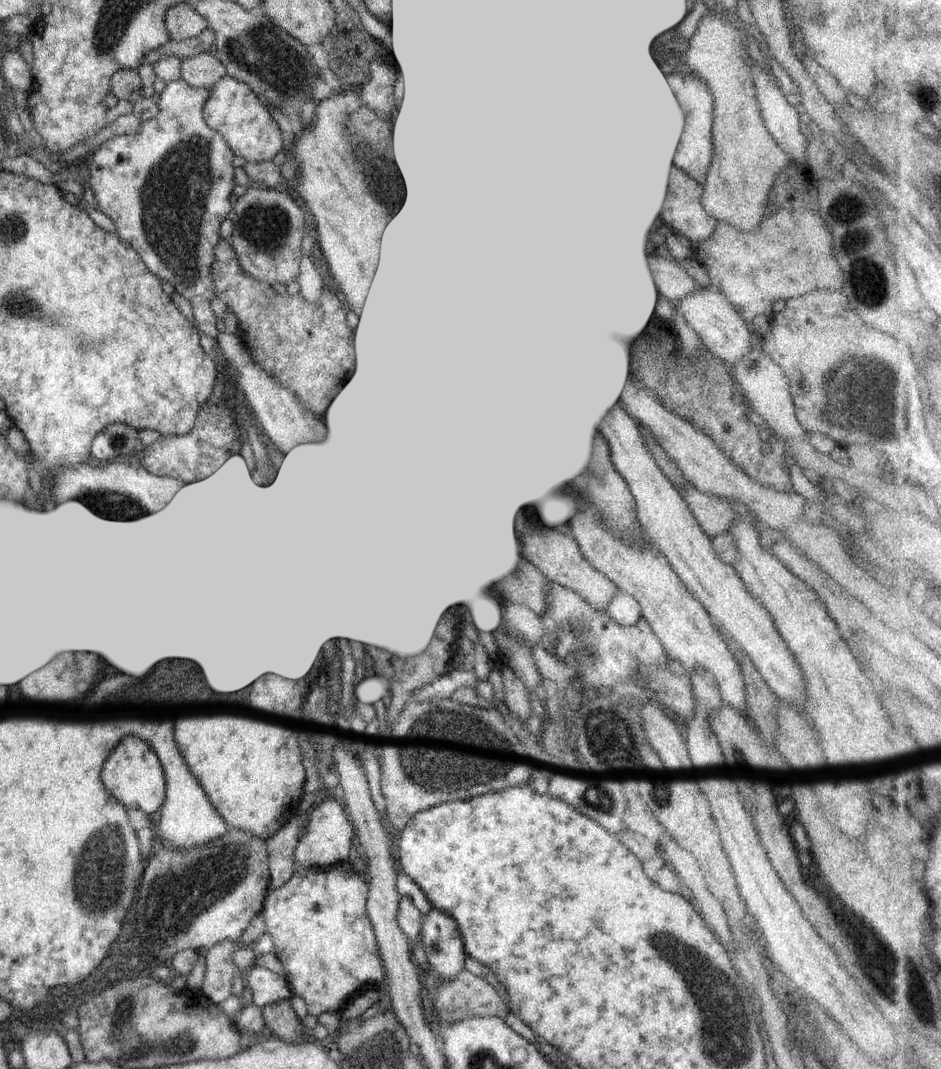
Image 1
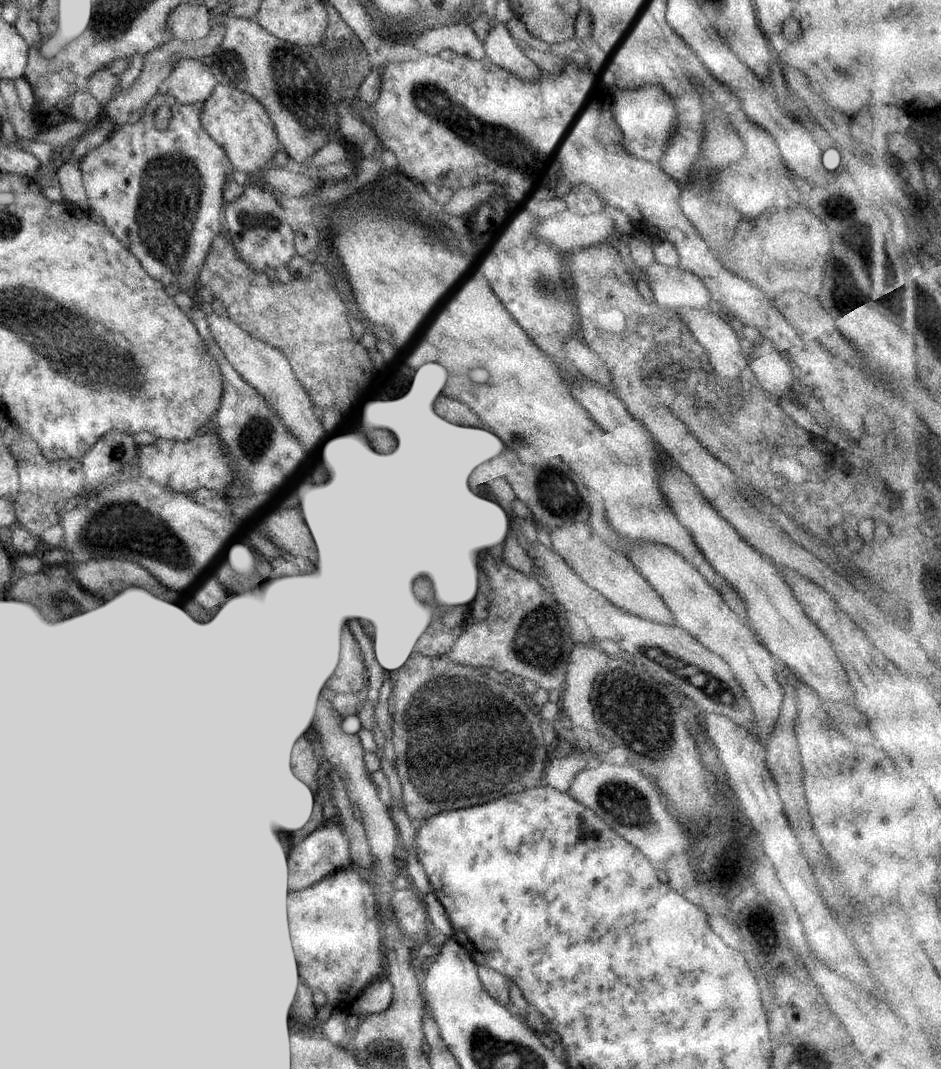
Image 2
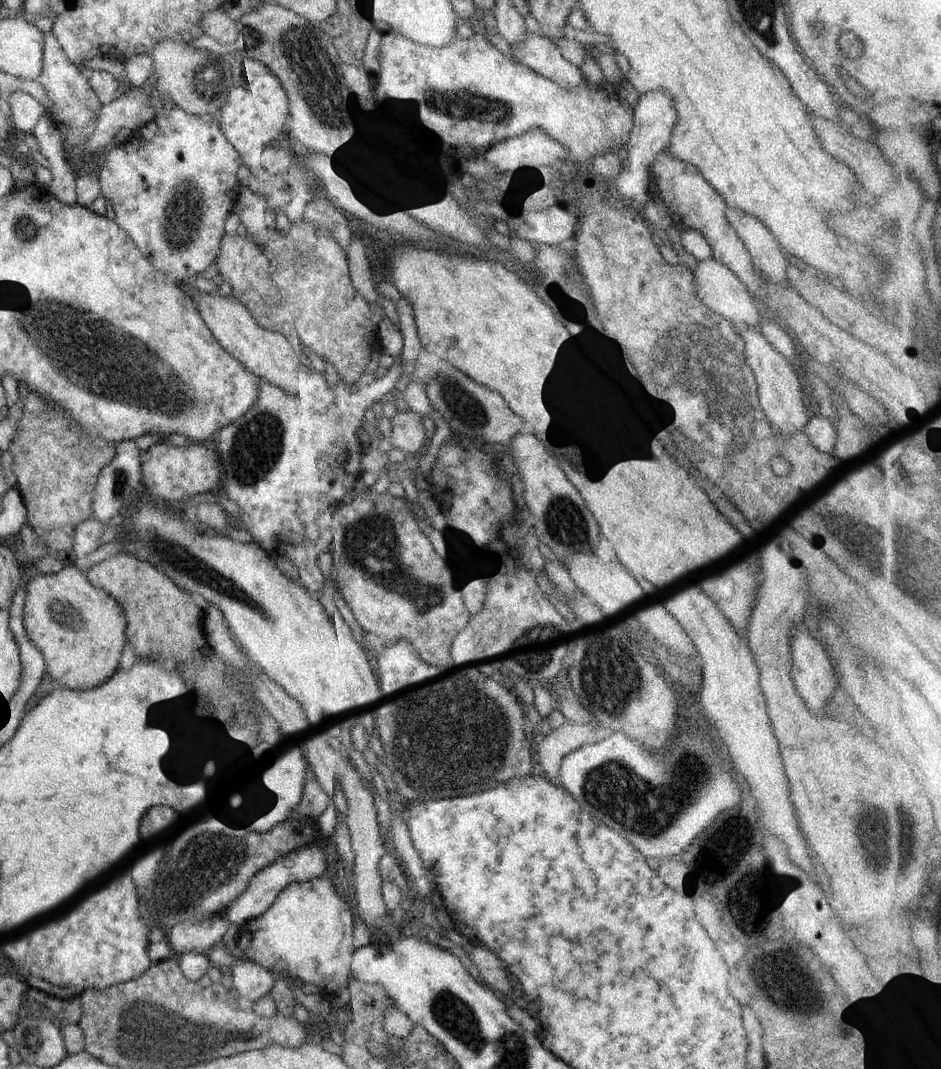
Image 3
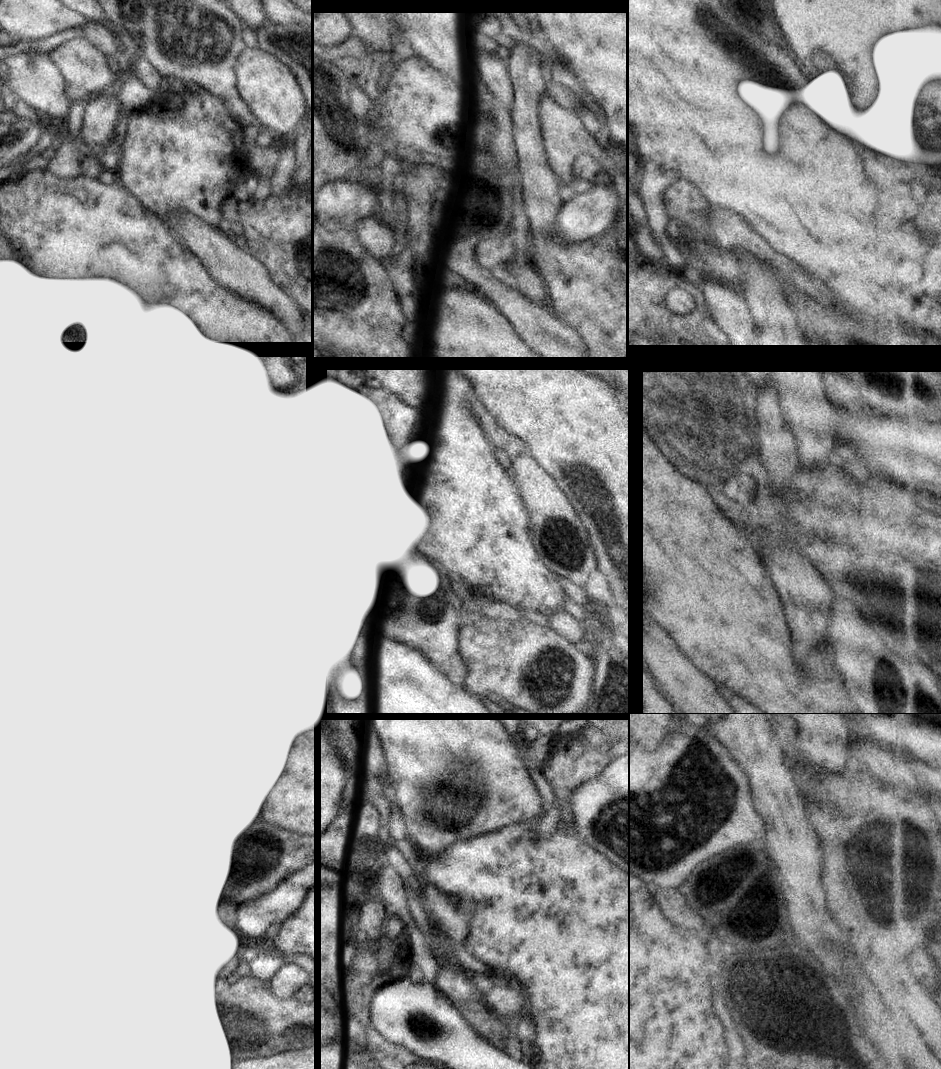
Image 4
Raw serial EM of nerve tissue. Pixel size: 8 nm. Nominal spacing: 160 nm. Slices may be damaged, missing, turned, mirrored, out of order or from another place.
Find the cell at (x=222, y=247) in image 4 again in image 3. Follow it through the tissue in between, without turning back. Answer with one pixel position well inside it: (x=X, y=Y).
(x=271, y=357)

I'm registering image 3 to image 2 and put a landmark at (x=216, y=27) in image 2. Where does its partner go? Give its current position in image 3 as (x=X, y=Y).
(x=230, y=34)

